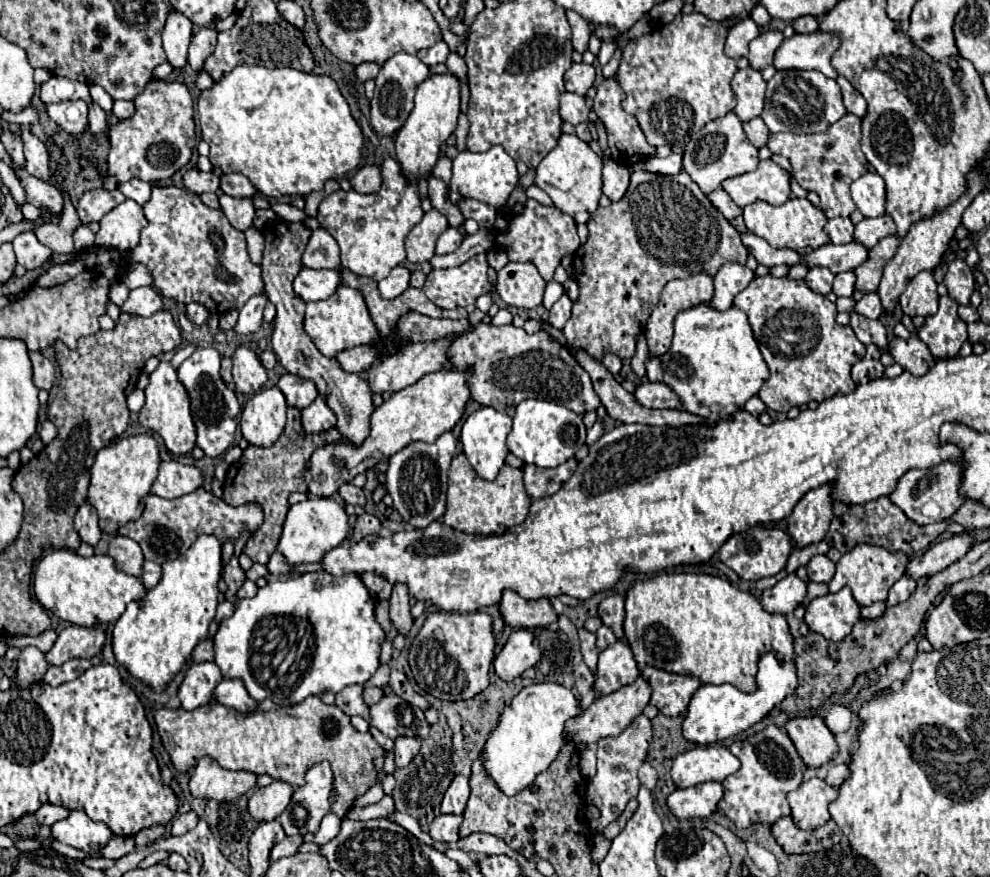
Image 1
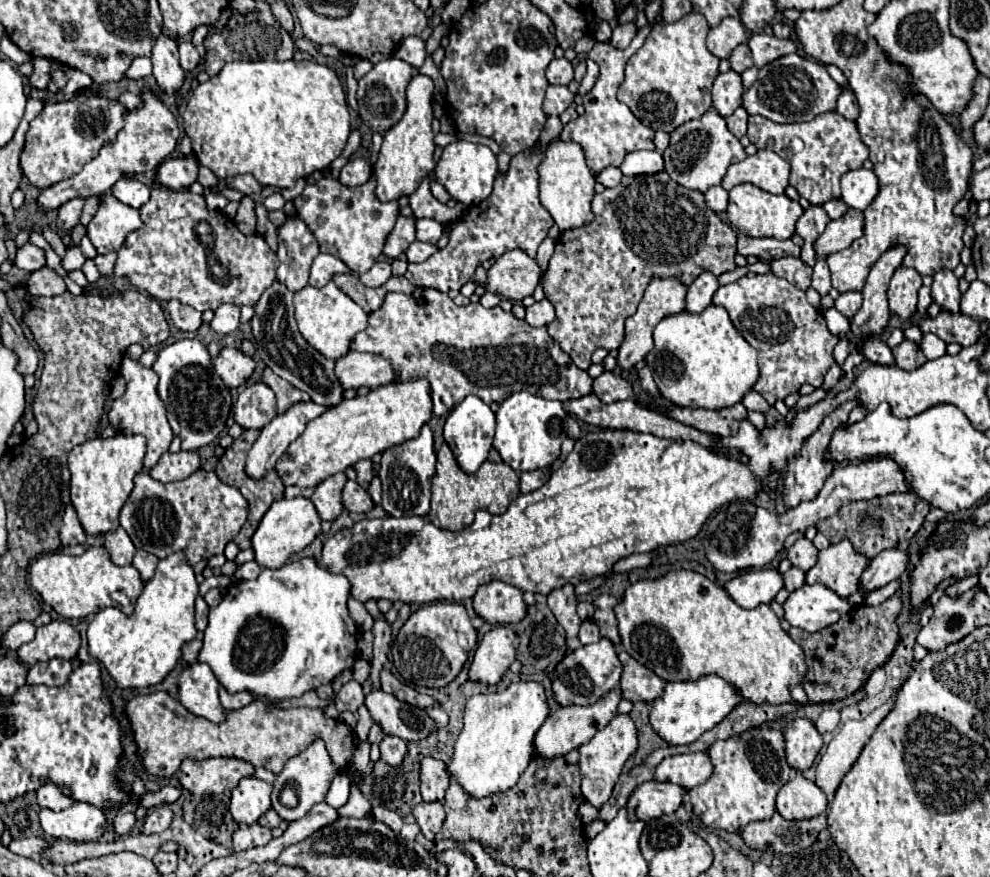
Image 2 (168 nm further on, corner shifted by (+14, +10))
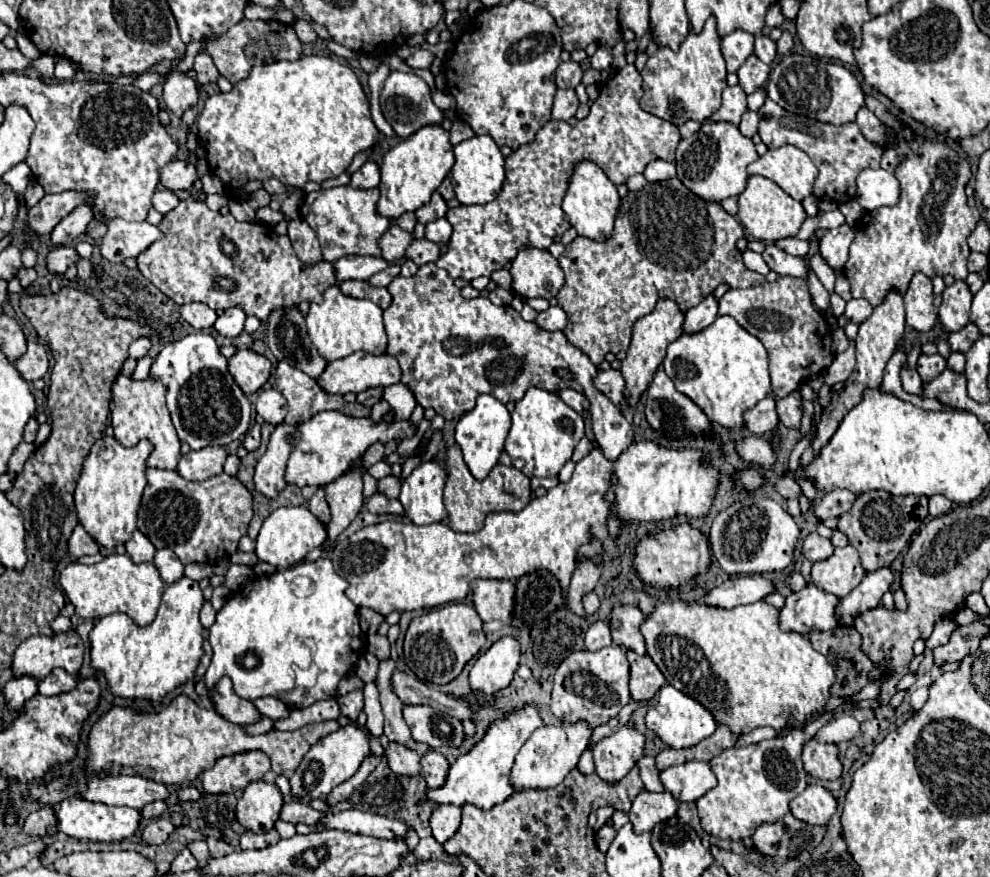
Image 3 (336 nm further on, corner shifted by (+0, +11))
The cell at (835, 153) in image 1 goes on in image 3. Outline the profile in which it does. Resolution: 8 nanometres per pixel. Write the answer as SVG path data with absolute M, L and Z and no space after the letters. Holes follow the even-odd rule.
M766 98L764 106L758 110L758 118L760 118L758 134L768 148L780 148L784 144L792 144L802 148L812 158L812 162L818 168L814 184L814 196L818 200L836 200L836 202L852 200L856 196L856 176L864 168L880 168L882 148L868 142L860 134L860 128L854 122L832 126L812 118L794 118L792 112L784 110L770 98Z

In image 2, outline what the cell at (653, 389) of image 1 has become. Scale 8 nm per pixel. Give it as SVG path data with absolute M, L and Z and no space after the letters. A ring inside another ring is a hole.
M604 371L600 377L594 379L594 393L602 403L614 403L614 401L624 401L634 397L630 381L608 371Z

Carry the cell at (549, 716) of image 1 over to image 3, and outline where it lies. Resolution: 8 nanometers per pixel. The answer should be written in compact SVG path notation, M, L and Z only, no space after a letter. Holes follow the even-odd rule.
M526 706L524 710L510 714L504 720L494 722L486 736L464 756L460 756L450 768L448 768L448 778L440 788L428 788L426 798L428 802L436 804L474 804L482 810L490 810L496 804L502 804L512 796L512 786L508 782L508 774L512 770L514 756L518 754L520 746L530 738L530 734L542 726L542 720L536 712L534 706Z

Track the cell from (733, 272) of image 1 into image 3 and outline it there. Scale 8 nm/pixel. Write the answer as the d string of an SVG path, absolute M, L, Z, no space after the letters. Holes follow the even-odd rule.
M710 294L696 308L686 312L682 332L684 334L696 334L696 332L708 328L716 320L716 316L718 316L718 300Z

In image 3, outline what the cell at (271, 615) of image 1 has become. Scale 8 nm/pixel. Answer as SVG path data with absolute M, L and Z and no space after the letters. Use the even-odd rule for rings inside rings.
M322 556L316 562L274 572L270 578L256 578L244 592L230 596L218 610L216 622L210 626L208 640L214 658L204 676L206 688L212 690L222 676L228 676L234 682L234 692L246 700L276 696L288 708L308 708L318 700L334 698L340 678L350 674L358 658L364 654L364 634L356 616L358 608L348 600L346 588L348 582L336 574L330 558ZM246 654L258 658L256 668L244 668Z

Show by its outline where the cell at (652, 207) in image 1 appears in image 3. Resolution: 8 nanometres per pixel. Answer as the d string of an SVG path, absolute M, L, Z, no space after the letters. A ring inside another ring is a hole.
M678 178L646 184L640 192L630 192L620 202L620 212L616 216L610 240L596 242L584 236L576 236L558 258L560 268L566 274L566 284L558 292L558 306L568 316L564 336L598 366L608 352L618 354L628 350L634 322L640 316L650 314L656 302L662 298L674 300L680 312L686 312L700 304L702 298L712 294L720 284L730 288L750 288L764 284L766 280L762 274L744 266L742 254L736 248L740 238L744 238L744 228L734 216L730 216L716 202L704 202L702 198L696 198L696 194L692 194Z

